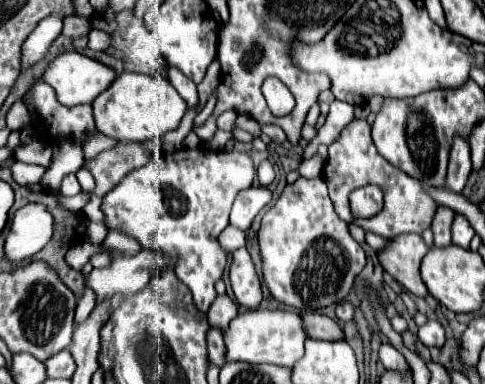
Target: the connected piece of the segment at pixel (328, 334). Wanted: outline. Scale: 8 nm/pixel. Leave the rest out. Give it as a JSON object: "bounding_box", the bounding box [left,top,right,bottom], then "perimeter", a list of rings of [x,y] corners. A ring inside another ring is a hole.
{"bounding_box":[302,311,344,341],"perimeter":[[[308,311],[302,315],[304,323],[306,323],[306,331],[312,339],[324,339],[324,341],[342,341],[344,339],[344,331],[338,325],[338,321],[316,313],[316,311]]]}

